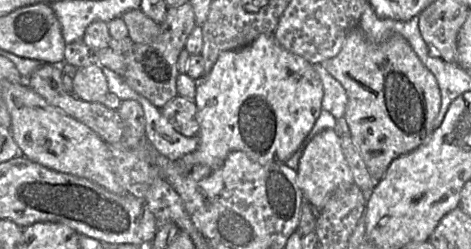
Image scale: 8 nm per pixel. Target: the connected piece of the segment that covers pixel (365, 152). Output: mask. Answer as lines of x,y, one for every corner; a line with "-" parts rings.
357,26
347,35
338,55
321,65
345,89
349,135
374,180
385,176
395,158
429,140
441,107
440,90
432,72
402,35
375,43

